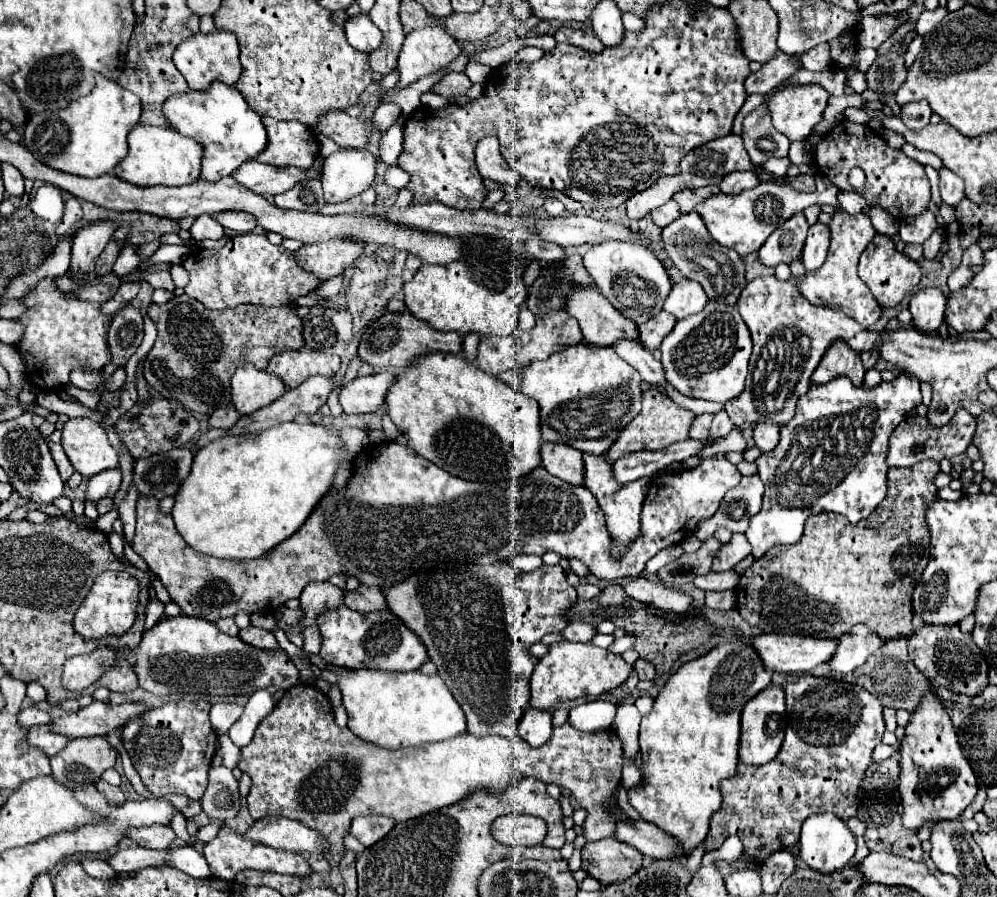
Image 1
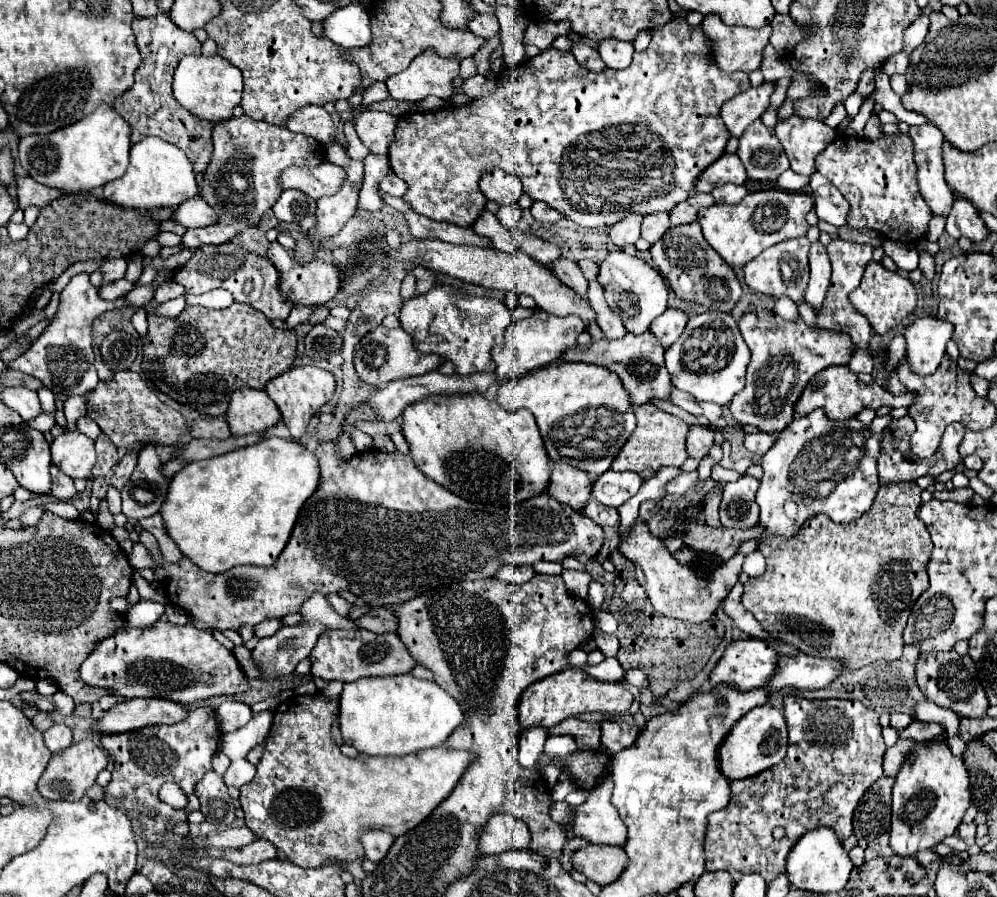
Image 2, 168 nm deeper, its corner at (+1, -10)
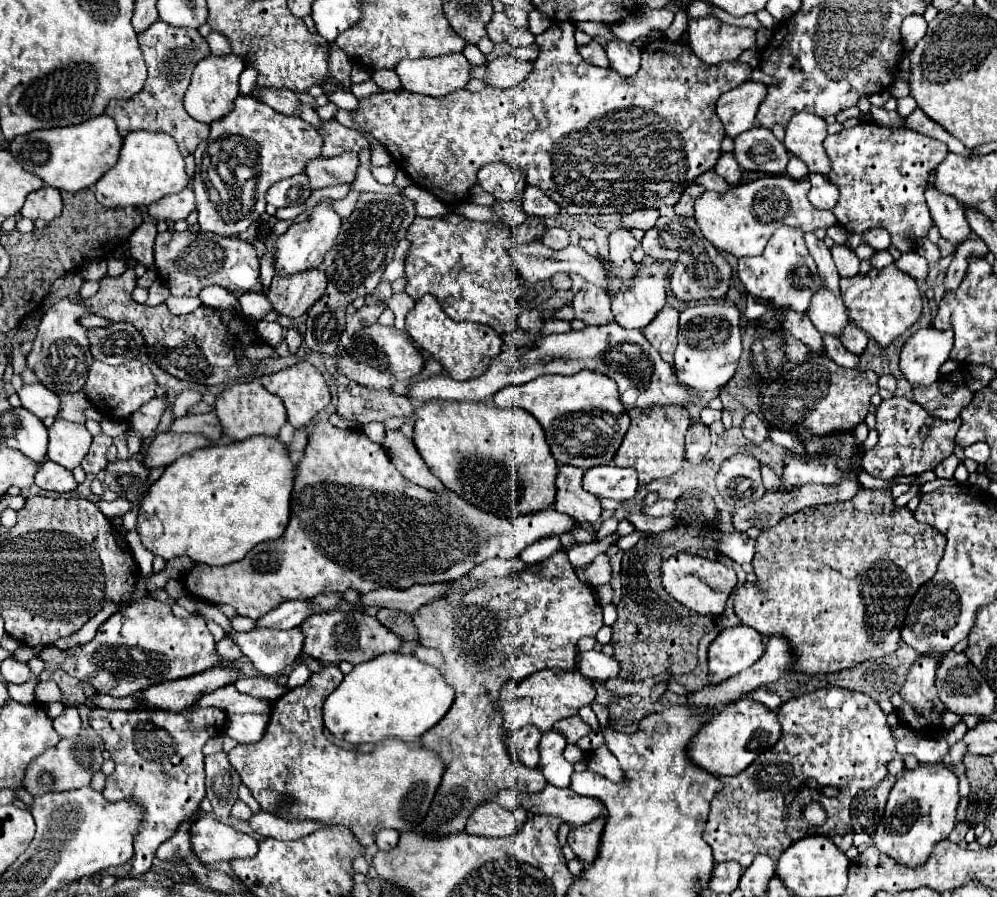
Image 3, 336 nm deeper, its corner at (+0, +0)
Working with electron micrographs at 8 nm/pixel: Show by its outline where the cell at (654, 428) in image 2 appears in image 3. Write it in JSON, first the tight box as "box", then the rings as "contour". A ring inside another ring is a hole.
{"box":[613,406,691,486],"contour":[[[661,406],[647,410],[629,410],[631,426],[613,458],[615,466],[635,468],[639,472],[639,486],[647,486],[657,478],[673,476],[683,464],[683,438],[691,424],[691,416],[681,406]]]}

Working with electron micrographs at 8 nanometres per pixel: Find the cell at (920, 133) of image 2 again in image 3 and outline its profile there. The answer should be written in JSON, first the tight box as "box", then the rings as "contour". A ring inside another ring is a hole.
{"box":[925,174,971,244],"contour":[[[931,174],[931,182],[925,190],[925,198],[927,198],[927,206],[931,210],[933,224],[939,228],[941,238],[945,238],[953,244],[959,244],[959,242],[967,240],[969,232],[971,232],[967,218],[965,218],[965,208],[955,198],[939,194],[933,188],[933,180],[935,180],[935,174]]]}

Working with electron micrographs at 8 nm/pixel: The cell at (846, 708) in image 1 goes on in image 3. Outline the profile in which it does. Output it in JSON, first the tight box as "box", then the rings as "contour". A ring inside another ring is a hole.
{"box":[703,688,895,868],"contour":[[[821,688],[817,692],[793,698],[777,710],[777,718],[781,724],[779,742],[767,752],[759,754],[759,758],[755,758],[755,762],[751,762],[751,766],[747,766],[747,770],[743,770],[741,774],[723,776],[723,790],[717,792],[711,800],[711,812],[703,838],[713,848],[713,860],[717,864],[723,860],[735,860],[743,868],[747,868],[753,862],[753,856],[759,852],[771,856],[777,862],[791,844],[805,836],[827,834],[831,838],[835,834],[847,834],[851,830],[851,800],[859,790],[877,786],[887,776],[887,764],[895,756],[895,740],[887,724],[887,714],[869,696],[851,692],[847,688]],[[809,780],[813,782],[805,786],[805,782]],[[829,788],[837,788],[839,792],[831,796]],[[789,794],[795,796],[791,798],[791,802],[785,802],[785,796]],[[813,800],[817,800],[829,814],[827,824],[821,828],[809,826],[801,818],[801,808]]]}

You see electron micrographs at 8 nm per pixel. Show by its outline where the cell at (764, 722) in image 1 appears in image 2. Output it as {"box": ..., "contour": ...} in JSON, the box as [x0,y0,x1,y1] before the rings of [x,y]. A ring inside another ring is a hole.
{"box":[720,704,788,780],"contour":[[[766,704],[766,708],[754,708],[754,712],[748,712],[734,724],[730,734],[726,736],[724,744],[720,746],[720,770],[728,780],[740,780],[756,776],[758,772],[764,772],[766,768],[776,766],[786,756],[788,748],[788,728],[786,720],[780,708]]]}

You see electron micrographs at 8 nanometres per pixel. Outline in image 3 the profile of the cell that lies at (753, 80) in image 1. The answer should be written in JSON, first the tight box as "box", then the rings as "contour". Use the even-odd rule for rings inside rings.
{"box":[715,80,765,138],"contour":[[[747,80],[719,96],[715,102],[715,114],[723,122],[729,138],[735,138],[755,126],[755,116],[765,94],[765,84]]]}

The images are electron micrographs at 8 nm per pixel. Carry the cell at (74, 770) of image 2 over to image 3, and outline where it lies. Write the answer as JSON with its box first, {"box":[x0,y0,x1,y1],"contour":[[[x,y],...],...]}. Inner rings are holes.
{"box":[23,738,103,796],"contour":[[[63,738],[59,740],[57,746],[49,748],[41,756],[37,756],[25,770],[23,776],[23,788],[31,796],[47,794],[47,792],[63,792],[63,790],[75,790],[91,784],[91,778],[95,772],[101,770],[103,756],[101,756],[101,746],[91,740],[91,738]]]}

